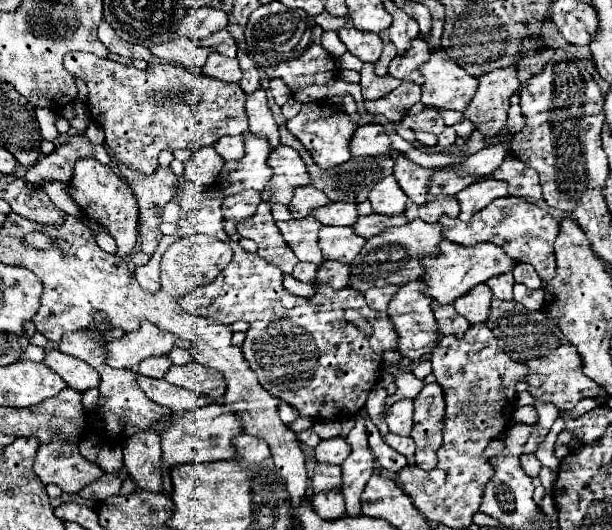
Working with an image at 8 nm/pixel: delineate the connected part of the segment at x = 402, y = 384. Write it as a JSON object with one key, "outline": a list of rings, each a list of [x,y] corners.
{"outline":[[[397,364],[387,366],[387,370],[395,376],[395,384],[397,384],[395,396],[397,396],[397,400],[401,400],[401,398],[415,398],[421,392],[421,388],[425,386],[425,382],[415,378],[411,372],[401,372],[397,368]]]}

